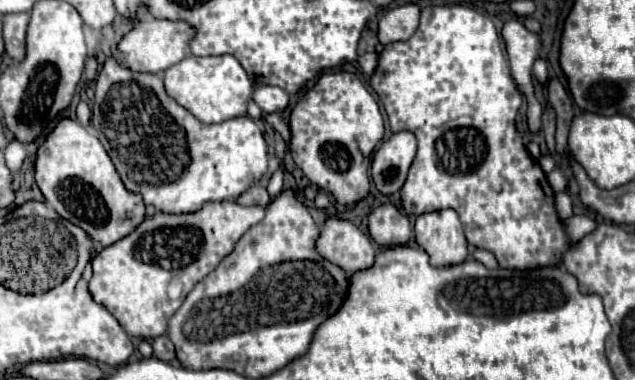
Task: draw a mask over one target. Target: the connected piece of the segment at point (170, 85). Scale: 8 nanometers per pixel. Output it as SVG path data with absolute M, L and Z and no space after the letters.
M189 55L163 71L163 83L167 95L175 99L179 105L183 105L187 111L191 111L203 123L221 123L247 113L251 81L233 55L217 57Z

